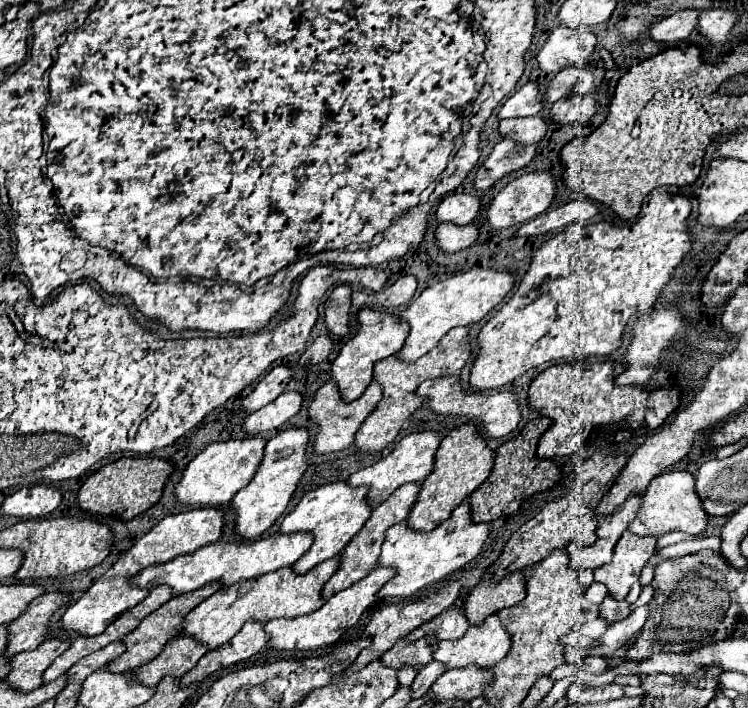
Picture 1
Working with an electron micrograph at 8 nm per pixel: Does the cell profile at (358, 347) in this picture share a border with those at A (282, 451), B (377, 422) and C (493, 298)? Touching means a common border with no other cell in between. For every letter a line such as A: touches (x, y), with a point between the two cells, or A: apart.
A: apart
B: touches (376, 362)
C: touches (407, 334)

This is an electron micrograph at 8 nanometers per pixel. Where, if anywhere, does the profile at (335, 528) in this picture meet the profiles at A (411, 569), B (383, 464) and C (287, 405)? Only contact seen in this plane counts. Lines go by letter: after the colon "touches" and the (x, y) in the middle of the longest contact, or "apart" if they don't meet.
A: apart
B: touches (366, 493)
C: apart

